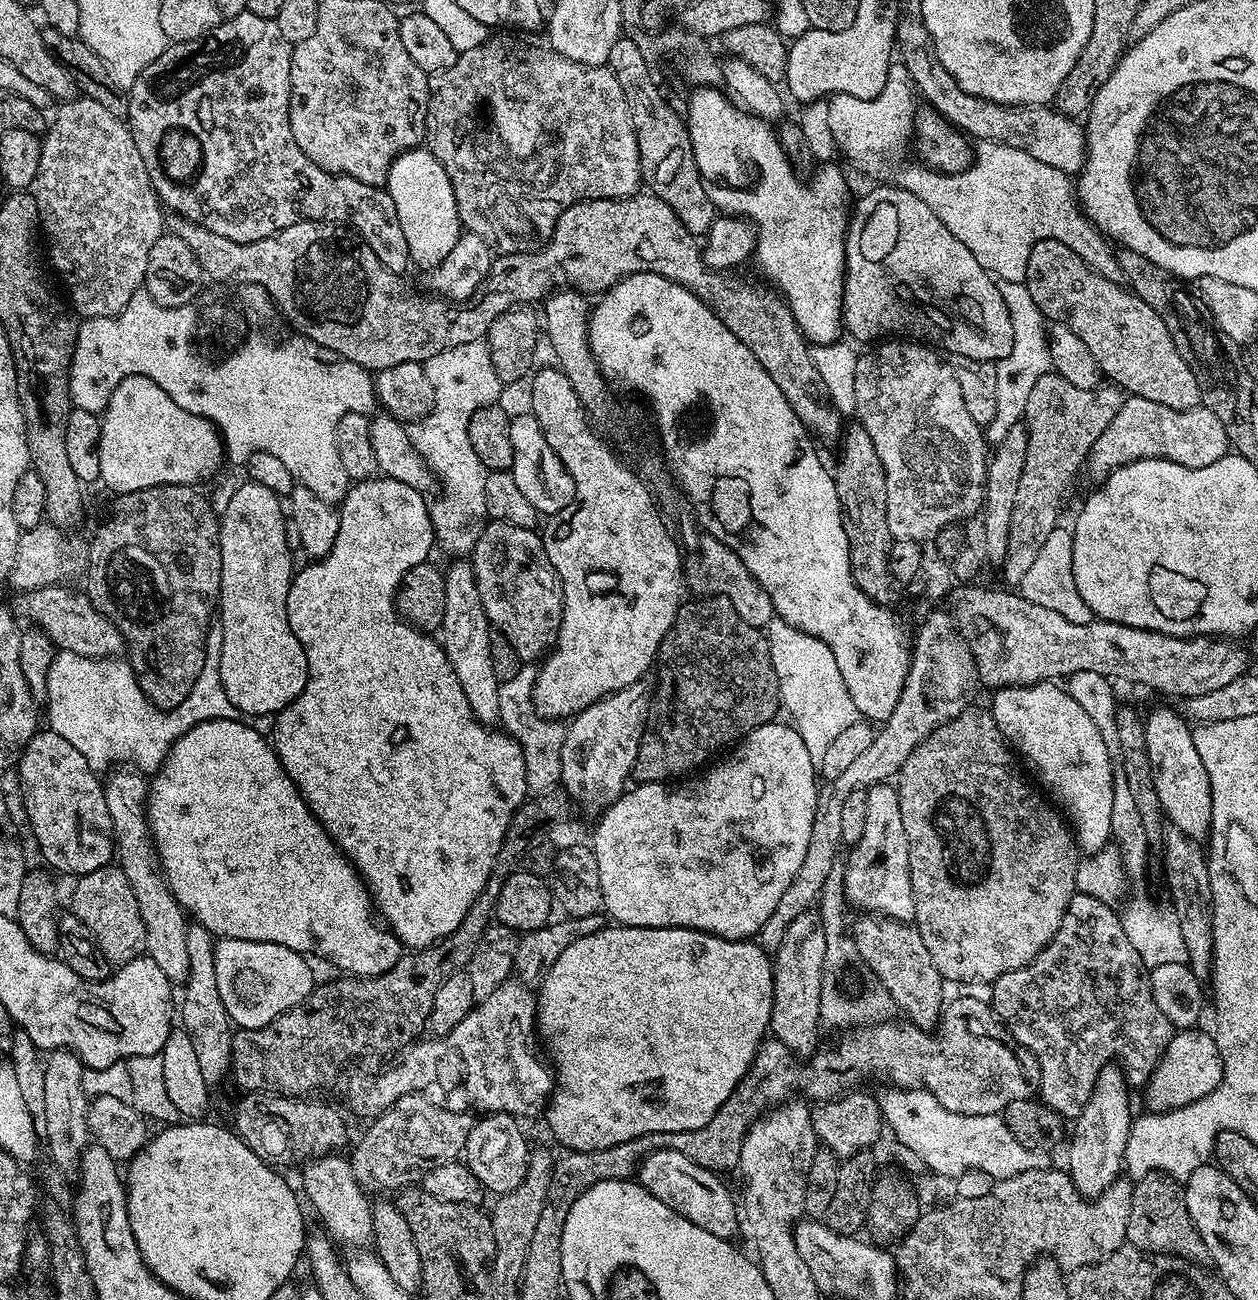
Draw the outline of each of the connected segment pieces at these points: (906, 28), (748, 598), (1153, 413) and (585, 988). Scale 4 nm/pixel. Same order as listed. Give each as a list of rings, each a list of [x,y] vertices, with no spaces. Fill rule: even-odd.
[[[919,18],[901,19],[896,30],[895,47],[898,49],[898,60],[906,66],[909,81],[915,91],[922,97],[923,103],[932,111],[945,116],[955,128],[976,142],[1005,144],[1014,146],[1014,150],[1026,150],[1030,158],[1046,162],[1068,176],[1075,177],[1084,167],[1084,156],[1088,153],[1088,141],[1085,129],[1079,119],[1064,116],[1055,107],[1043,104],[995,104],[986,98],[966,94],[962,86],[936,57],[932,45],[932,35],[926,30],[923,20]],[[921,92],[921,93],[920,93]]]
[[[707,534],[701,535],[699,540],[700,553],[686,564],[686,580],[687,583],[688,580],[692,583],[692,588],[696,591],[693,593],[715,594],[730,598],[730,606],[734,606],[742,622],[761,630],[767,629],[770,621],[774,619],[770,594],[762,590],[762,586],[752,577],[750,570],[746,570],[742,558],[738,558],[738,554],[730,550],[730,546],[718,542],[718,538]]]
[[[1129,395],[1118,410],[1118,414],[1114,414],[1110,426],[1106,426],[1106,430],[1102,430],[1102,438],[1098,438],[1098,442],[1094,442],[1088,455],[1086,472],[1089,472],[1096,479],[1096,482],[1103,482],[1115,468],[1121,468],[1130,462],[1169,460],[1178,466],[1201,468],[1202,466],[1210,466],[1210,462],[1218,462],[1223,456],[1229,455],[1229,452],[1230,445],[1226,430],[1222,429],[1218,417],[1208,408],[1201,406],[1190,410],[1170,410],[1170,406],[1150,402],[1150,398]]]
[[[606,926],[594,934],[586,934],[586,938],[578,938],[578,942],[570,942],[562,954],[558,954],[558,960],[550,967],[549,972],[538,984],[538,995],[536,996],[536,1022],[538,1032],[548,1039],[548,1052],[552,1055],[552,1060],[556,1063],[554,1067],[555,1088],[549,1099],[546,1109],[548,1116],[548,1128],[552,1131],[552,1136],[561,1144],[561,1149],[573,1152],[585,1152],[586,1150],[606,1150],[610,1146],[618,1146],[622,1142],[630,1142],[639,1136],[654,1134],[655,1132],[689,1132],[698,1130],[718,1114],[722,1102],[730,1098],[730,1094],[738,1086],[738,1082],[748,1072],[748,1066],[754,1062],[754,1054],[758,1050],[760,1041],[765,1039],[769,1031],[768,1023],[772,1013],[772,1003],[774,1002],[774,978],[772,977],[772,962],[769,953],[760,947],[759,943],[748,940],[723,940],[720,936],[711,936],[709,932],[695,932],[693,928],[625,928],[623,926]]]

